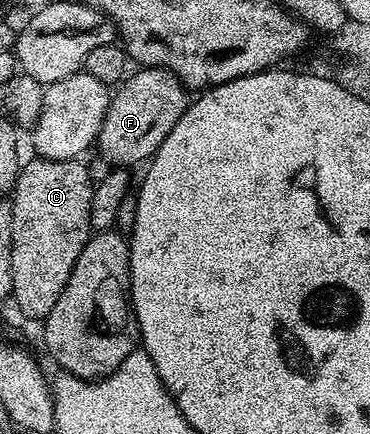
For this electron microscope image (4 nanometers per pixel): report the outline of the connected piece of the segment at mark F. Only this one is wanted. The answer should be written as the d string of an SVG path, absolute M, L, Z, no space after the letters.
M141 67L132 75L133 72L112 92L103 125L97 130L95 140L95 147L101 150L98 151L100 158L121 169L129 169L132 168L132 163L144 164L152 159L159 145L163 145L167 133L175 129L179 117L189 108L191 102L190 92L183 86L179 76L163 67Z

